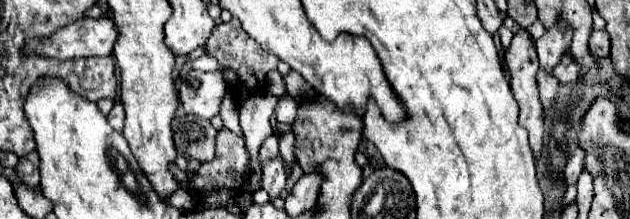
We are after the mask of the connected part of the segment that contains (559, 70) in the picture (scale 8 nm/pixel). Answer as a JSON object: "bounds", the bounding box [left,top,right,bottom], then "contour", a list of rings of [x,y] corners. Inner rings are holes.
{"bounds":[552,56,578,84],"contour":[[[562,56],[562,60],[556,64],[556,68],[552,70],[554,78],[560,82],[560,84],[572,84],[576,78],[578,78],[578,68],[576,68],[576,62],[572,62],[570,56]]]}

